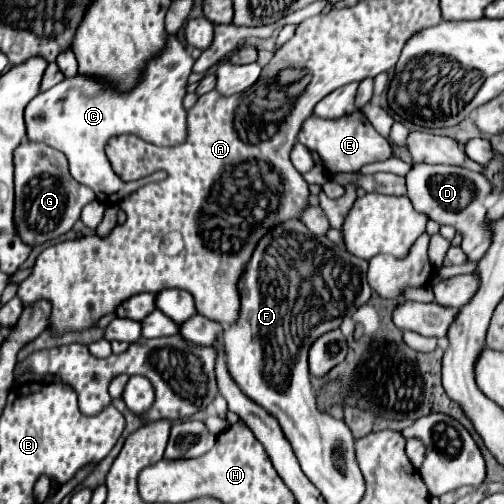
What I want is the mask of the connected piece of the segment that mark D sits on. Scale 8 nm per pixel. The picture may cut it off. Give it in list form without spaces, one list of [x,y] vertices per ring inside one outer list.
[[[414,164],[414,168],[406,174],[408,184],[408,198],[418,212],[430,216],[430,220],[438,222],[440,226],[452,226],[462,234],[462,250],[466,252],[468,260],[480,260],[484,252],[490,248],[492,242],[492,222],[486,218],[484,200],[492,194],[492,182],[474,170],[462,166],[434,166],[434,164]]]

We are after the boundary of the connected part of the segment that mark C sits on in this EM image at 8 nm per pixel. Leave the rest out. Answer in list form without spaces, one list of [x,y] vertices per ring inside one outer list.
[[[170,34],[160,54],[156,54],[156,58],[148,60],[148,64],[144,66],[140,82],[126,92],[116,90],[116,86],[104,82],[98,76],[86,76],[78,72],[76,76],[64,78],[54,88],[40,92],[26,106],[24,120],[26,120],[28,140],[44,142],[64,152],[70,162],[72,178],[92,188],[98,202],[102,202],[104,206],[122,202],[124,196],[130,196],[132,192],[136,192],[136,188],[164,180],[166,172],[158,170],[136,182],[122,182],[118,174],[112,170],[110,160],[104,152],[108,140],[120,134],[134,134],[154,146],[168,148],[168,146],[184,144],[188,136],[186,134],[188,126],[186,126],[186,108],[182,106],[182,100],[186,96],[186,84],[188,84],[186,80],[192,72],[192,66],[194,66],[194,58],[190,50],[176,36]]]

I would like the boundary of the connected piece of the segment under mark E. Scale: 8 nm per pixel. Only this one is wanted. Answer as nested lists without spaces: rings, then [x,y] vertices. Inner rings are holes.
[[[354,110],[352,114],[338,118],[338,120],[324,120],[318,116],[310,116],[300,134],[298,142],[308,146],[312,152],[318,152],[318,156],[324,160],[324,166],[328,172],[358,172],[364,164],[380,162],[392,156],[392,148],[384,136],[380,136],[370,120],[360,112]]]

